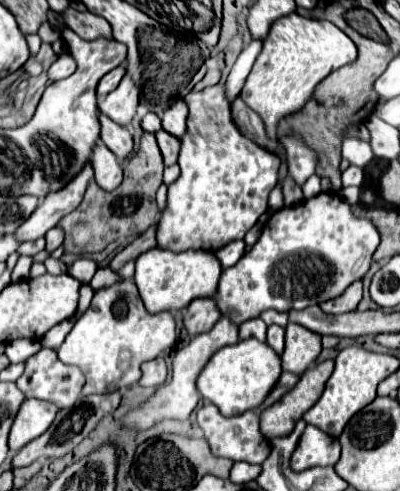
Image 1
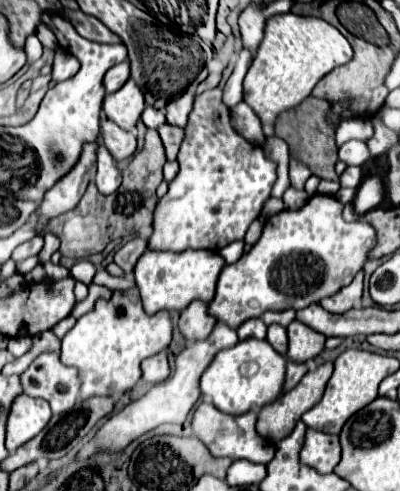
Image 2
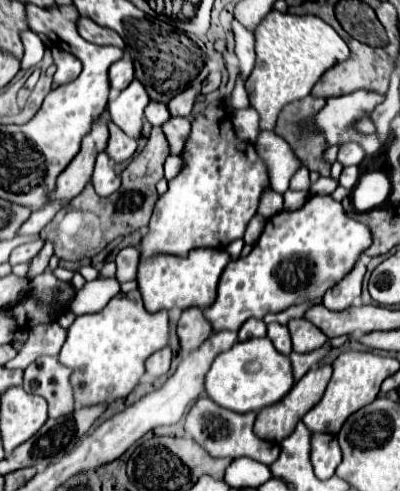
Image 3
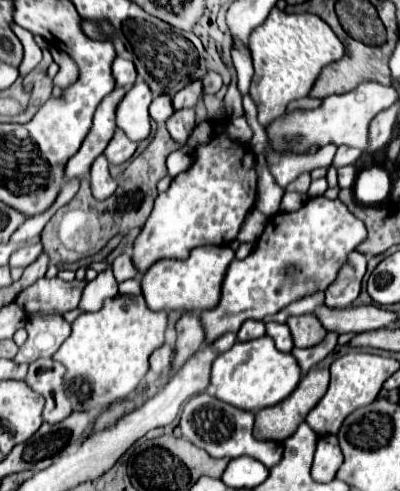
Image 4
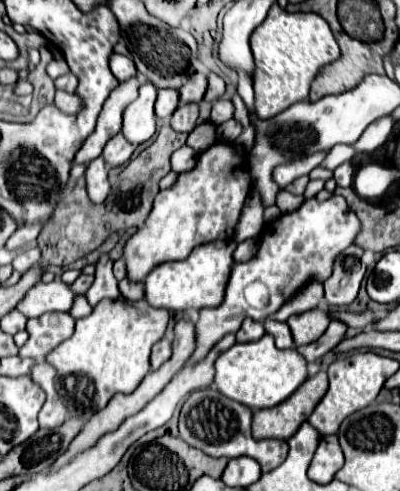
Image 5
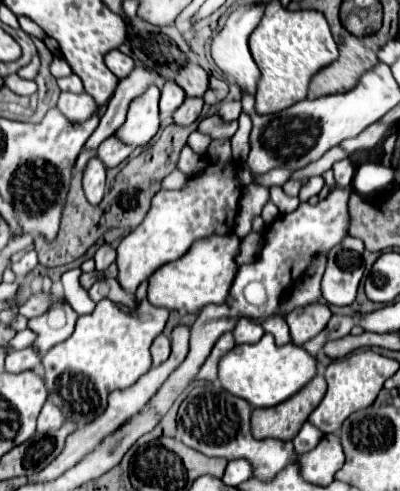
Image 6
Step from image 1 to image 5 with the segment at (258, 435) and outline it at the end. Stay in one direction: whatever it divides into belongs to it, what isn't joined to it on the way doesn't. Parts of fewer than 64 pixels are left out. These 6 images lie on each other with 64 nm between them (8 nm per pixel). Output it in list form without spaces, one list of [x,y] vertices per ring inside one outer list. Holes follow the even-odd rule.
[[[200,388],[186,398],[180,410],[180,436],[186,444],[202,450],[208,456],[214,458],[250,456],[260,464],[262,472],[270,472],[286,460],[288,443],[284,440],[254,440],[250,434],[250,420],[252,420],[252,410],[248,406],[226,398],[214,388]],[[232,412],[236,416],[232,416]]]

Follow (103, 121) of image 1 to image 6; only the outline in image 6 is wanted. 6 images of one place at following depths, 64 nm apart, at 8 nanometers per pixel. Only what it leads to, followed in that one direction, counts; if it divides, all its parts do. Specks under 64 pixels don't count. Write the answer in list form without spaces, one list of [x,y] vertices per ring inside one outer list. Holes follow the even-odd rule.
[[[110,136],[106,138],[100,146],[98,146],[98,152],[96,156],[102,160],[102,164],[106,168],[114,168],[118,166],[120,162],[124,162],[132,152],[132,146],[126,146],[122,144],[122,140],[118,140],[116,136]]]

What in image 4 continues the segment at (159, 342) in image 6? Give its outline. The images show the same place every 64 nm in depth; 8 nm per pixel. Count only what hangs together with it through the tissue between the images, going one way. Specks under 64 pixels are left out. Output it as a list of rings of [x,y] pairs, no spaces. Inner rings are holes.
[[[162,344],[160,348],[156,348],[150,356],[150,370],[154,374],[160,374],[164,372],[168,366],[170,366],[170,360],[172,360],[172,346],[168,344]]]

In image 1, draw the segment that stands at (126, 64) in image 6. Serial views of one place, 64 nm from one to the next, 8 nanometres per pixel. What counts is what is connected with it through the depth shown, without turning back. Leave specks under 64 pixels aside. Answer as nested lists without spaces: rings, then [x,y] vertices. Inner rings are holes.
[[[120,64],[114,70],[110,70],[108,74],[104,74],[102,80],[100,80],[100,84],[98,84],[98,96],[102,98],[102,96],[110,94],[120,84],[120,80],[124,78],[124,74],[126,74],[126,64]]]

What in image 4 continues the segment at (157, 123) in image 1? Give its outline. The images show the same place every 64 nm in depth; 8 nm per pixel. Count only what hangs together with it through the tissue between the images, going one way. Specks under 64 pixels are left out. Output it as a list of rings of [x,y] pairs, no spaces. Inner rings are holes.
[[[160,94],[152,100],[152,106],[150,106],[150,116],[156,120],[156,122],[166,122],[170,116],[174,114],[174,106],[172,106],[172,98],[168,94]]]

